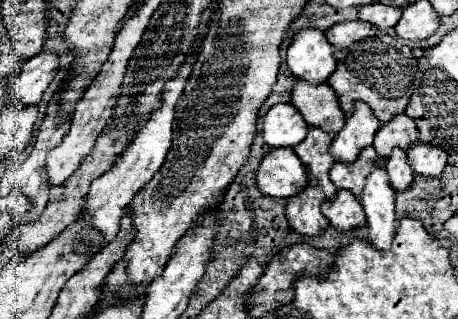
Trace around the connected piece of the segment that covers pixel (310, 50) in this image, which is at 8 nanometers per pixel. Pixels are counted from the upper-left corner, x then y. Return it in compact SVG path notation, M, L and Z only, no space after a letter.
M301 28L293 34L287 48L287 66L291 72L307 82L325 82L335 72L333 46L317 28Z

